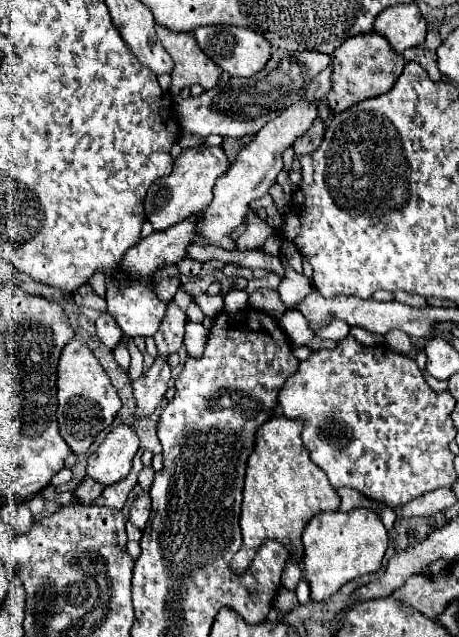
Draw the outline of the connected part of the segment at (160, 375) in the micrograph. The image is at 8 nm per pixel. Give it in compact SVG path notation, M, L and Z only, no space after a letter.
M157 359L153 367L133 383L133 399L137 403L133 415L137 419L153 415L153 411L159 407L167 391L169 377L171 377L171 369L167 367L167 363L163 363L163 359Z

